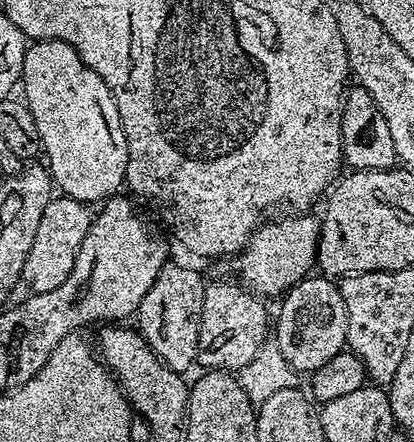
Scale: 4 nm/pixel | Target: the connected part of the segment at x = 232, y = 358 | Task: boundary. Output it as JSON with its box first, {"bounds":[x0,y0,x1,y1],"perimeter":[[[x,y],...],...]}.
{"bounds":[196,281,268,371],"perimeter":[[[231,281],[207,284],[204,291],[204,307],[200,307],[196,361],[206,371],[241,371],[268,340],[267,302],[258,294],[243,289],[241,284]]]}

